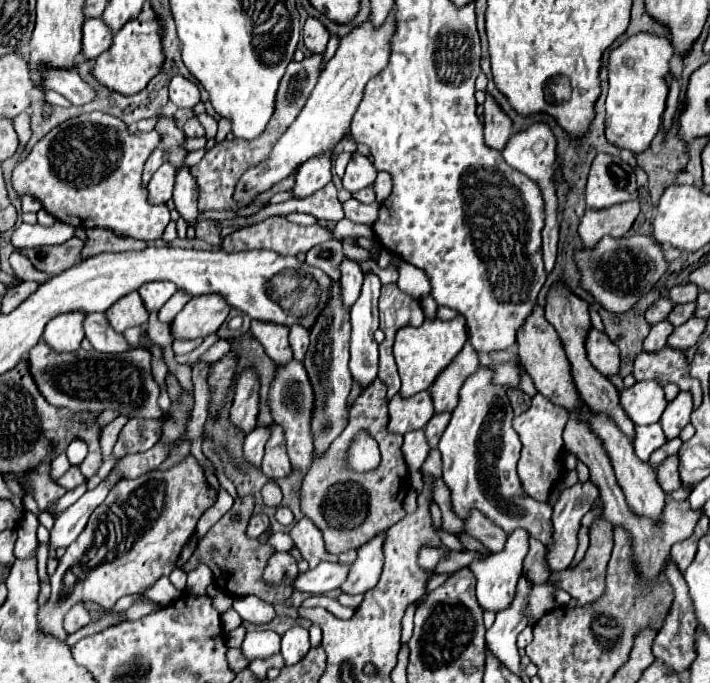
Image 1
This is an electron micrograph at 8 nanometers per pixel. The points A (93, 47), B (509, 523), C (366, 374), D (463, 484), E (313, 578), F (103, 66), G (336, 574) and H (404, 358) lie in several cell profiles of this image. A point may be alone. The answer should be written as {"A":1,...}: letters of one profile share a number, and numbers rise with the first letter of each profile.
{"A":1,"B":2,"C":3,"D":2,"E":4,"F":5,"G":4,"H":6}

